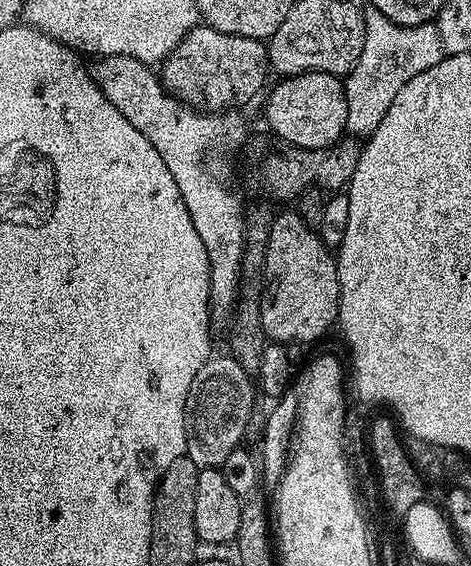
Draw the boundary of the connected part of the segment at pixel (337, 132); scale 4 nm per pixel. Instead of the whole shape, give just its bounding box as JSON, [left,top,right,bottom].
[267,71,348,150]

